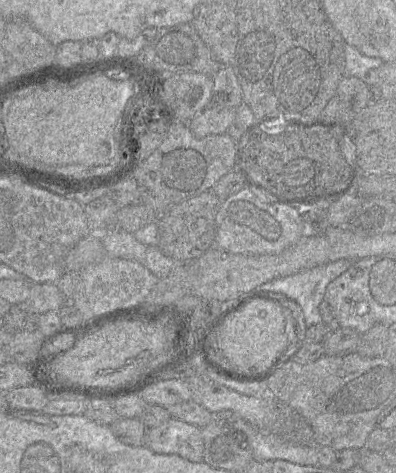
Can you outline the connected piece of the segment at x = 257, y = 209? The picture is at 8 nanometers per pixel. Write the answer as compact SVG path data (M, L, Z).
M244 187L221 203L217 213L215 246L226 253L278 254L295 244L308 232L297 208L285 204L267 204Z

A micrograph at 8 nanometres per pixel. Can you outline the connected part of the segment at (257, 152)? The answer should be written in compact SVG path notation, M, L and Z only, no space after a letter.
M289 126L278 135L266 135L259 130L254 130L244 135L238 143L238 166L244 177L263 189L275 195L287 197L301 197L312 194L325 194L346 186L349 171L352 168L346 161L340 149L340 141L346 130L339 127L303 128Z

